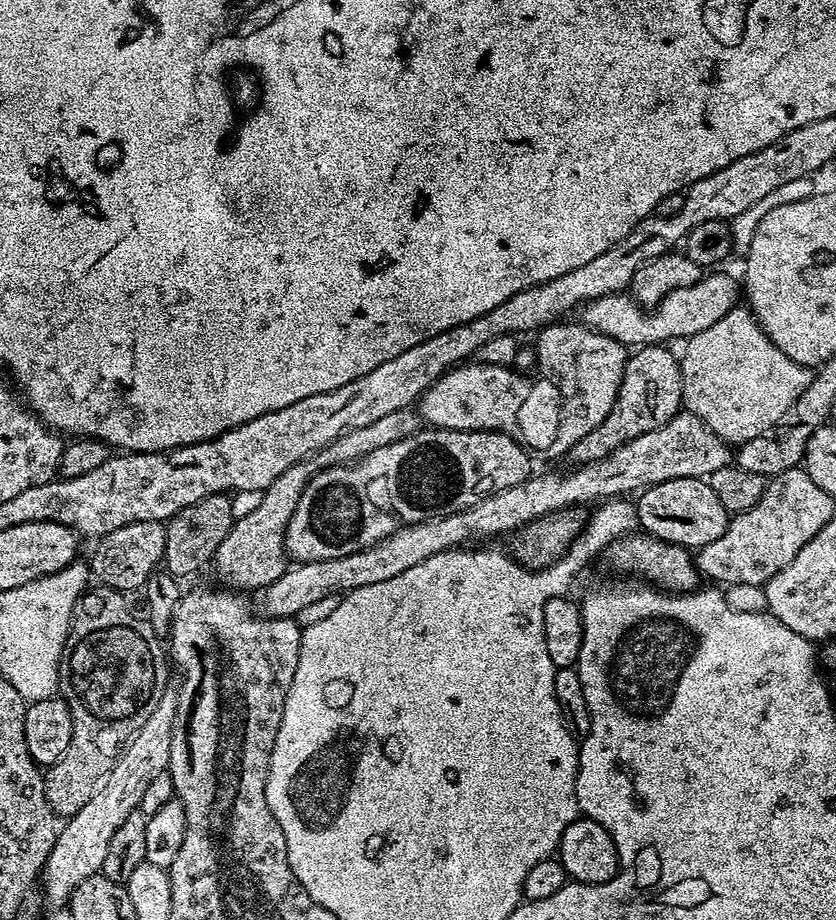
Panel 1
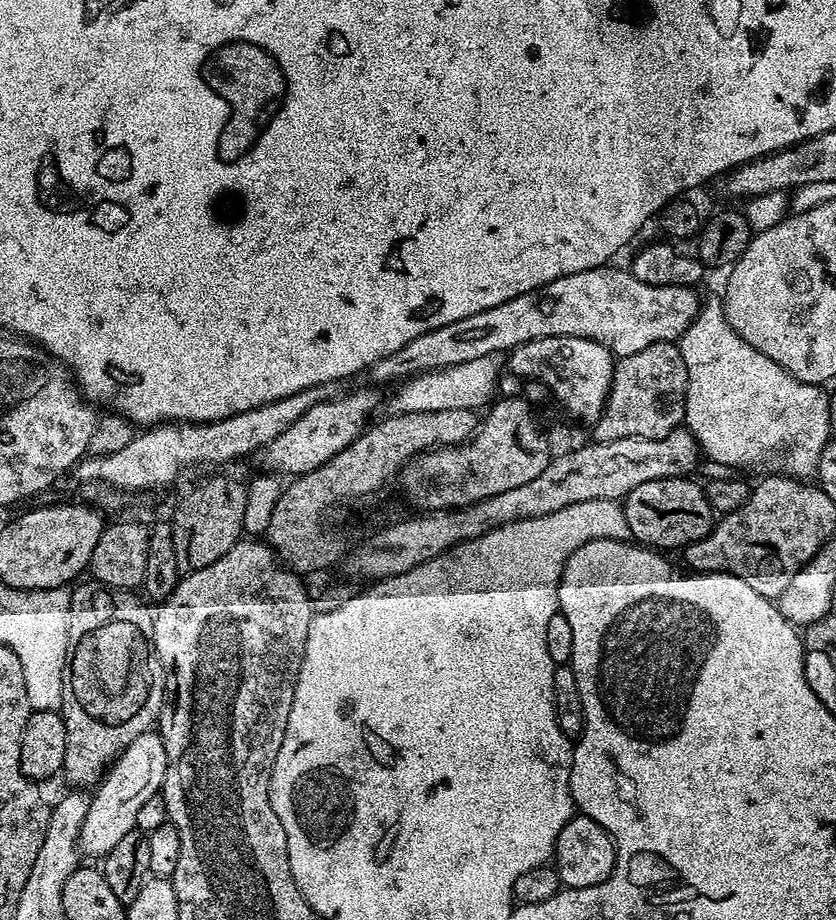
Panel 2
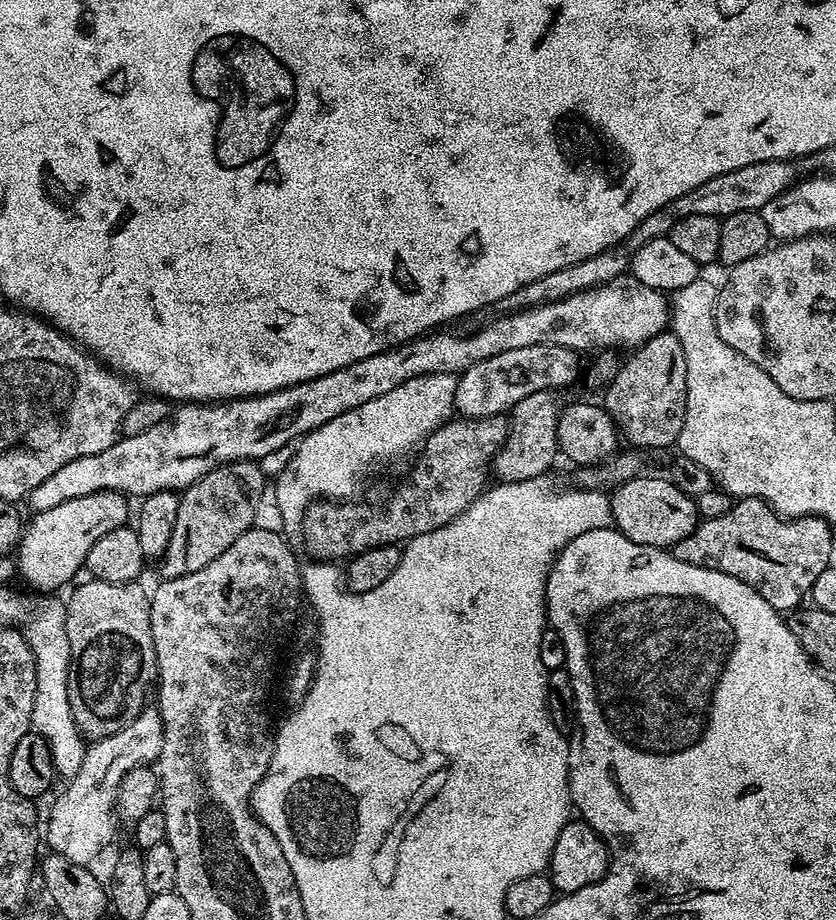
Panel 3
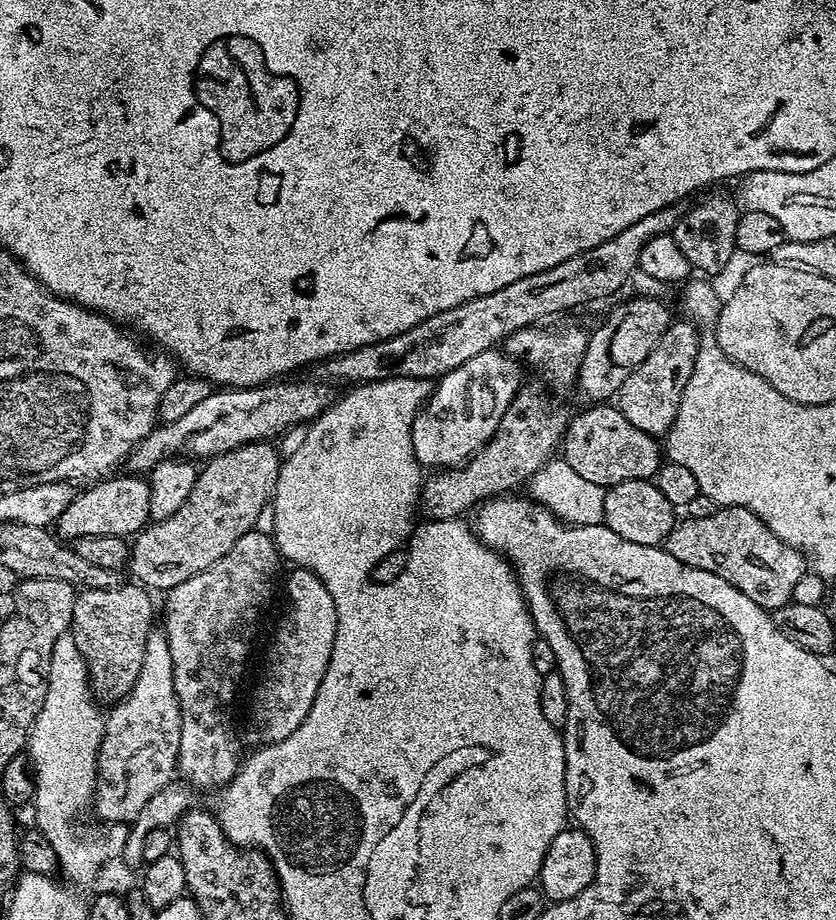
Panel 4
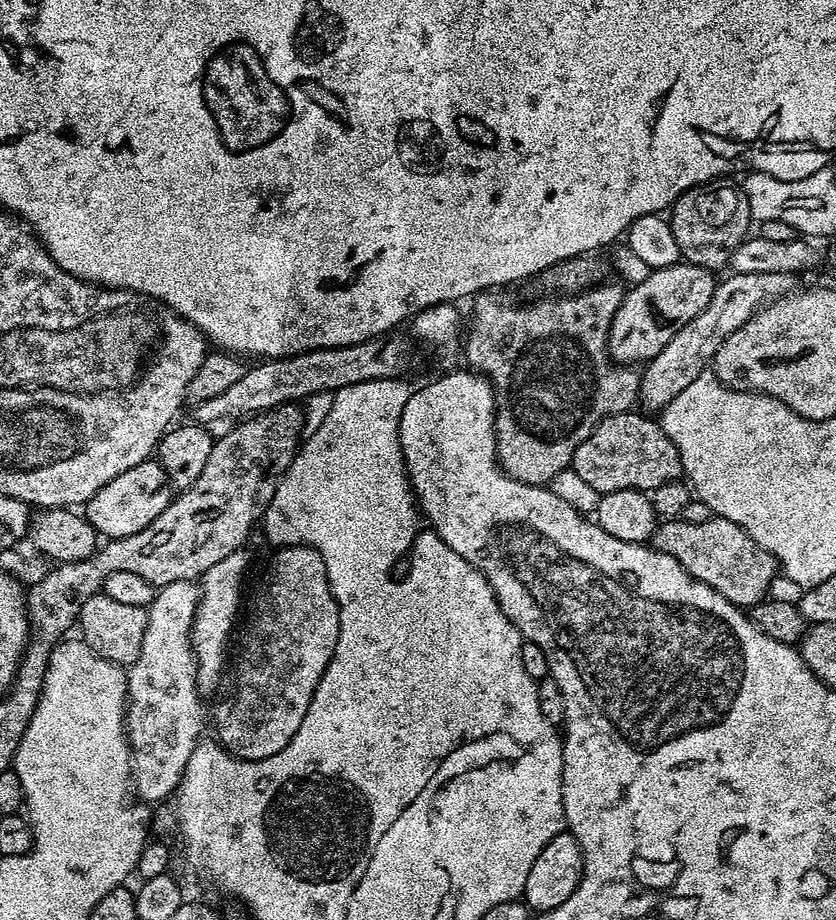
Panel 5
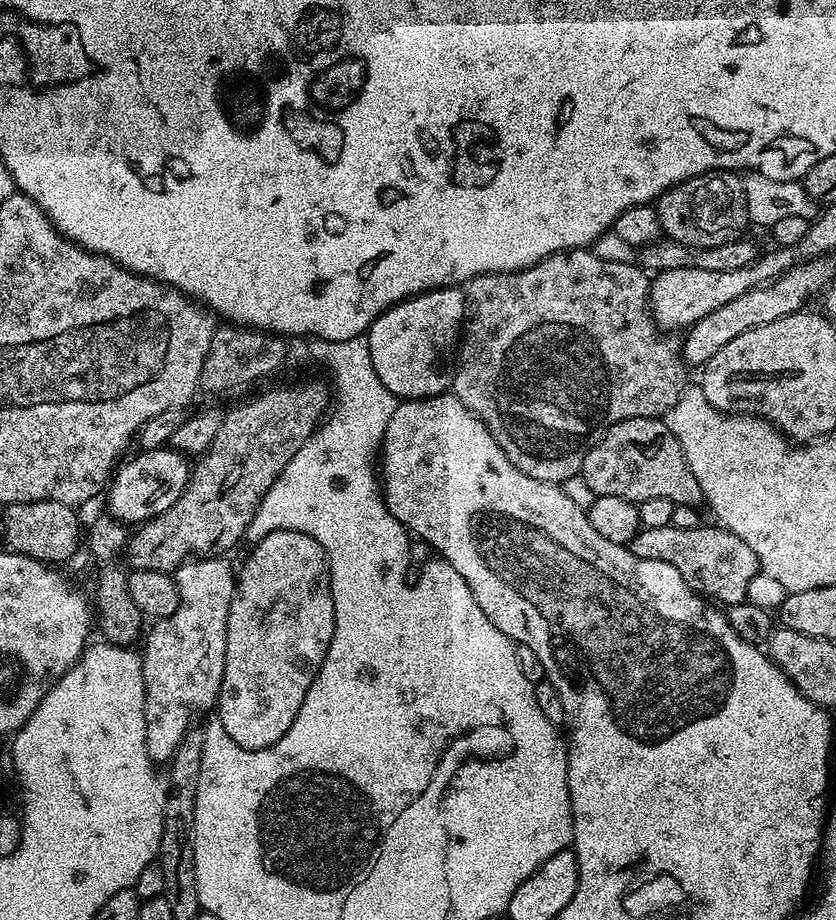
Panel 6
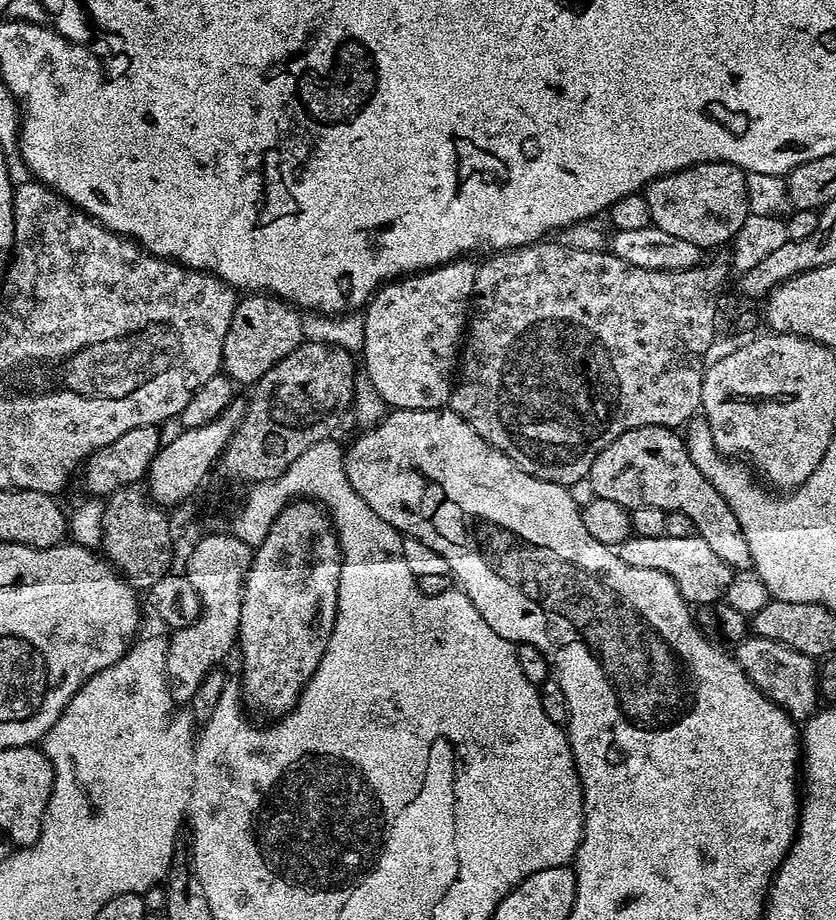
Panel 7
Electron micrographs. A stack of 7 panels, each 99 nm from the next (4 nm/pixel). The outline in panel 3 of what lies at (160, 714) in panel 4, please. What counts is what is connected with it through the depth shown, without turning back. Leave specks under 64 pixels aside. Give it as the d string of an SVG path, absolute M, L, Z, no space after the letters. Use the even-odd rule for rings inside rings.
M152 706L145 707L138 718L130 722L130 726L118 730L118 734L91 741L85 747L78 774L65 783L68 785L61 790L60 797L48 812L47 847L70 858L70 862L91 865L92 860L98 859L100 851L116 836L120 787L126 774L159 761L163 742L164 722Z

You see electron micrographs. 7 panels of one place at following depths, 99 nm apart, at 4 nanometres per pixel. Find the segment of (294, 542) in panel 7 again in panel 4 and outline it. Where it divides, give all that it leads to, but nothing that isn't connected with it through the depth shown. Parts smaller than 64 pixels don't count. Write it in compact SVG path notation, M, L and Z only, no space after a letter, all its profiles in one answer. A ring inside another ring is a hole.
M296 566L291 571L288 613L281 618L268 644L268 669L261 674L256 697L252 700L252 729L248 732L248 740L260 746L290 738L290 734L306 722L306 714L310 714L310 706L314 706L314 694L318 694L318 686L322 686L334 650L334 634L338 630L334 598L330 598L330 590L326 590L322 578L309 568Z

